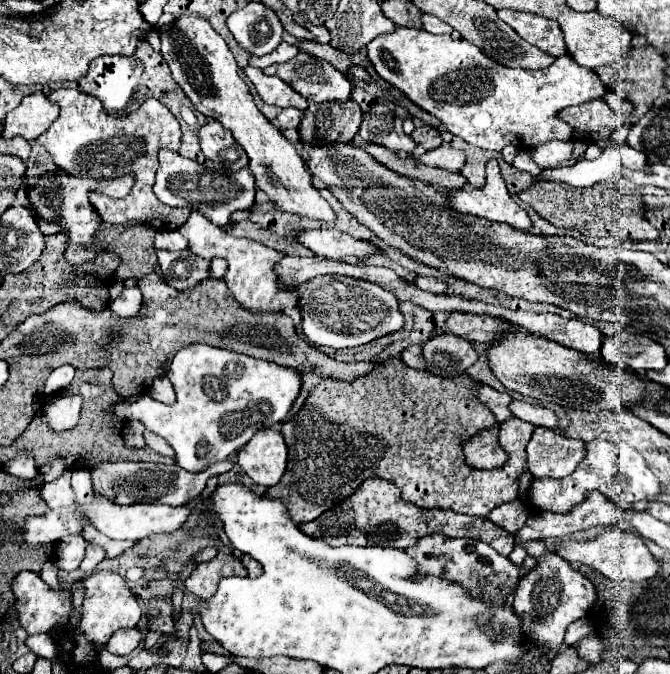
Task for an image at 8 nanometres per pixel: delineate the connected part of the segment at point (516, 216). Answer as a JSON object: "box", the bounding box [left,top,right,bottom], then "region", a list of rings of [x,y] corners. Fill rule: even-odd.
{"box":[448,159,532,231],"region":[[[490,159],[486,165],[486,185],[482,189],[474,189],[474,187],[464,187],[458,191],[452,191],[448,195],[448,203],[452,207],[456,207],[456,211],[464,213],[464,215],[472,215],[472,217],[480,217],[480,219],[488,219],[494,223],[506,223],[516,231],[530,231],[532,229],[532,221],[528,217],[528,213],[510,197],[504,179],[500,177],[500,169],[496,159]]]}

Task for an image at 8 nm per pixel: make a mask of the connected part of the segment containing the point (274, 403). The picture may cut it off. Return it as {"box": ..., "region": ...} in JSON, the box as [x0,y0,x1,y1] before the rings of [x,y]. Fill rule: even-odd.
{"box":[112,345,300,473],"region":[[[186,345],[180,349],[170,363],[168,379],[174,391],[182,391],[176,395],[174,405],[162,405],[148,395],[134,395],[115,405],[112,416],[124,422],[142,421],[146,429],[164,437],[176,451],[176,463],[190,473],[200,473],[212,463],[228,459],[256,431],[284,423],[290,405],[300,393],[300,373],[210,345]],[[212,375],[216,375],[214,385],[208,385]]]}

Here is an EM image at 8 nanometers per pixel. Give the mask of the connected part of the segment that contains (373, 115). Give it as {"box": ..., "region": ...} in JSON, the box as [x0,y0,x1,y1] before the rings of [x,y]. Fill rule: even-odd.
{"box":[352,103,416,155],"region":[[[372,103],[364,113],[362,127],[352,143],[358,147],[364,147],[364,143],[380,143],[402,155],[414,155],[416,147],[412,137],[402,131],[402,119],[380,103]]]}

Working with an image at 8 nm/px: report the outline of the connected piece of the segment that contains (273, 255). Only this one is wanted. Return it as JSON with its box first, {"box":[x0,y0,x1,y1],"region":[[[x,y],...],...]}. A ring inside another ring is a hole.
{"box":[178,211,298,311],"region":[[[192,211],[188,221],[178,227],[178,231],[190,241],[190,251],[194,255],[200,255],[204,259],[224,257],[228,261],[228,273],[226,273],[226,285],[232,291],[232,295],[250,311],[280,311],[282,307],[294,307],[298,301],[296,289],[294,291],[280,291],[278,289],[278,277],[274,273],[274,265],[284,257],[282,253],[256,243],[246,237],[234,237],[228,235],[224,229],[216,227],[210,219],[206,219],[202,213]]]}

